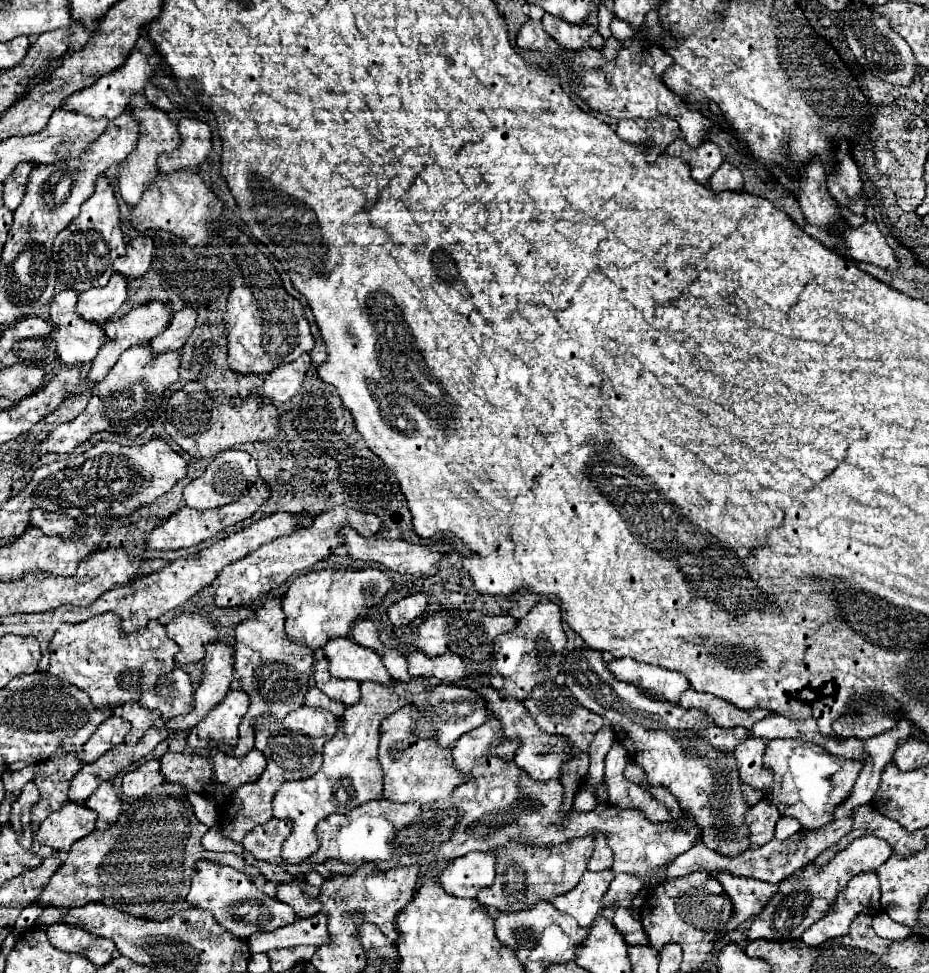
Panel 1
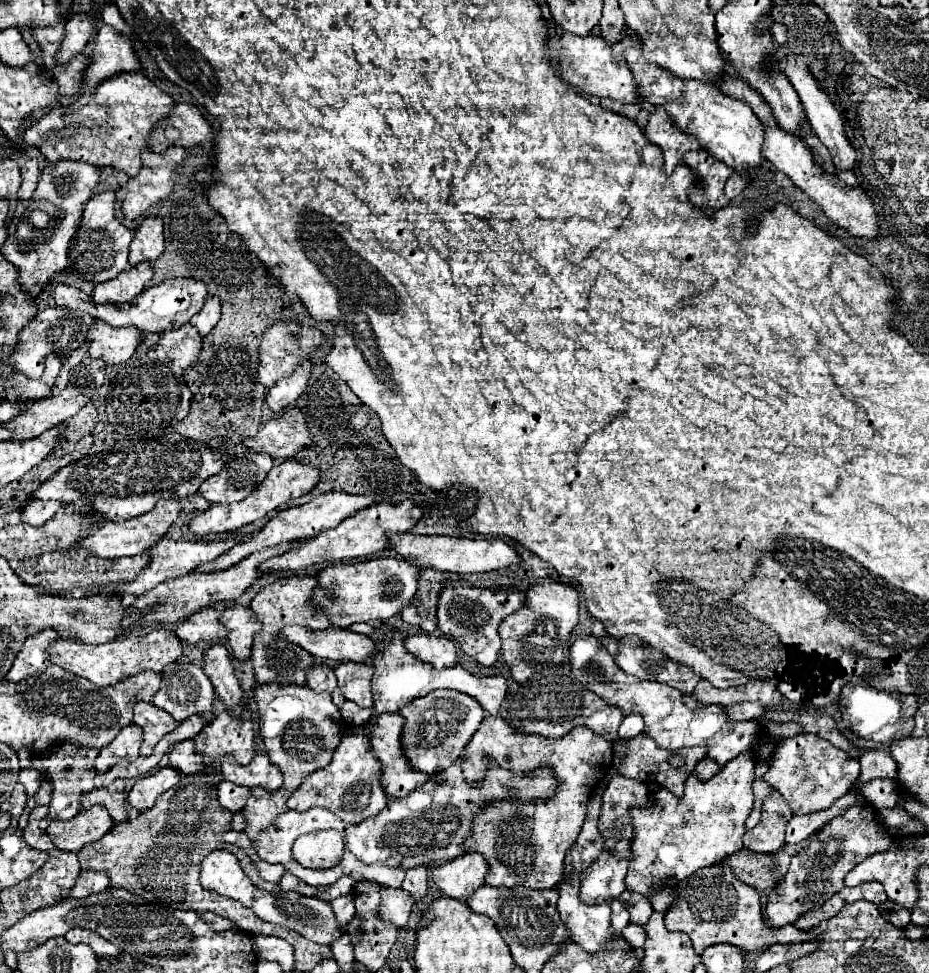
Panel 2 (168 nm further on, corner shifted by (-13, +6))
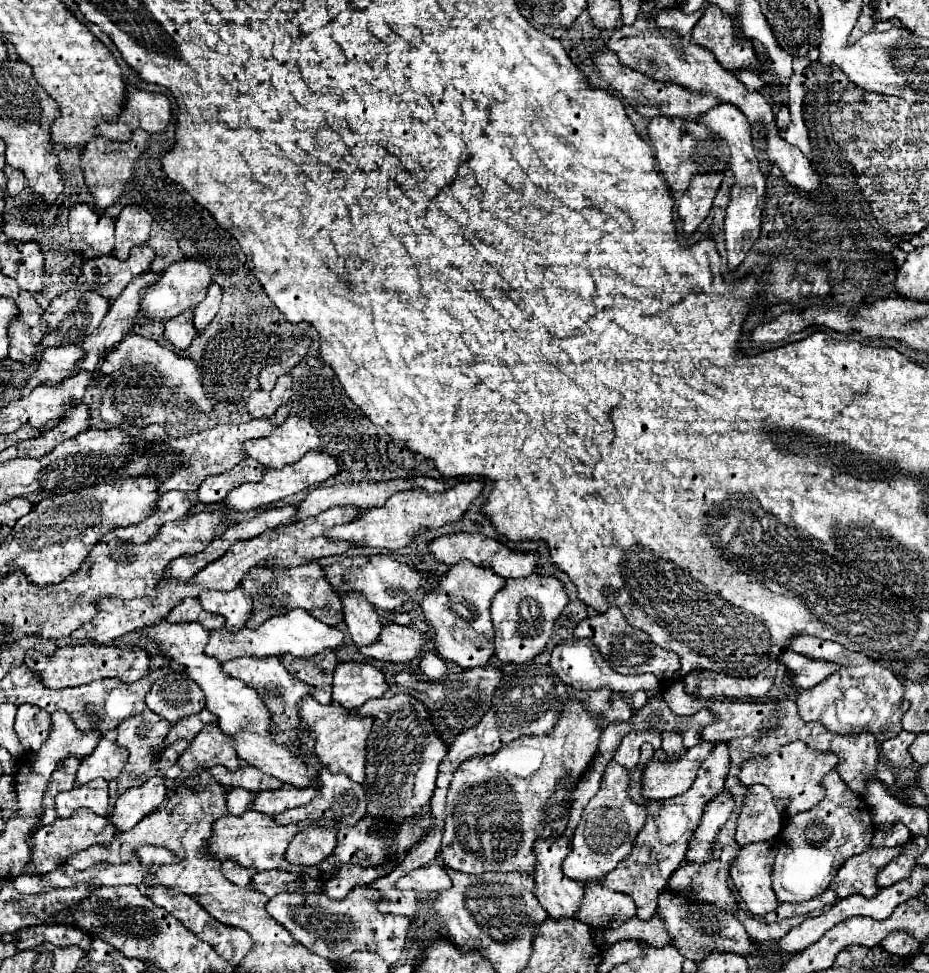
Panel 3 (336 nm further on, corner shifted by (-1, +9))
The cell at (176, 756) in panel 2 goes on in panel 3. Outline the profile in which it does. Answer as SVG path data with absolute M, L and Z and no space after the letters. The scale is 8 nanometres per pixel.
M176 741L172 747L167 747L166 751L159 754L159 773L169 779L176 779L180 776L182 769L178 767L177 759L184 749L189 747L188 741Z

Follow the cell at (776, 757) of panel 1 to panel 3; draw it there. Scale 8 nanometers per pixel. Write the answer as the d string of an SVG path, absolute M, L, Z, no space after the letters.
M794 741L776 749L768 757L752 757L750 761L746 761L738 773L738 779L744 785L754 785L754 783L766 785L774 795L780 815L788 819L806 809L812 809L814 805L818 805L818 801L822 801L824 797L822 777L836 767L838 767L838 757L834 757L834 753L818 753L802 741Z

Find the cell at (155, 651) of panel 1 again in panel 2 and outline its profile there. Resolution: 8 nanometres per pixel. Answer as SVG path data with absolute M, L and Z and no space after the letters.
M160 628L160 630L152 630L146 636L132 636L132 638L124 638L124 640L116 640L116 642L108 642L108 644L84 644L80 640L54 640L54 644L50 644L48 648L50 654L50 662L64 668L66 672L86 678L96 686L110 686L116 684L118 680L124 680L126 676L134 676L142 670L154 670L154 672L162 672L166 664L178 660L182 656L182 646L178 636L174 636L174 632L170 628Z

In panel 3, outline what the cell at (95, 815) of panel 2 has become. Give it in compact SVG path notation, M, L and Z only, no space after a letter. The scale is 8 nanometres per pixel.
M78 809L72 817L58 817L52 825L48 827L40 827L34 831L34 851L32 851L32 859L36 863L36 871L38 873L48 873L48 871L54 871L56 867L64 865L68 855L70 853L76 853L76 851L82 851L94 843L104 843L108 845L114 837L116 829L108 823L106 817L102 815L96 815L96 813L90 813L90 809Z

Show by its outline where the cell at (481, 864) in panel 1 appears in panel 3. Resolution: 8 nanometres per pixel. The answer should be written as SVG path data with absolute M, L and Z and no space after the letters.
M430 863L420 869L414 869L412 873L404 875L398 881L398 889L414 889L414 891L426 891L426 893L440 893L450 889L452 879L448 875L448 867L440 863Z

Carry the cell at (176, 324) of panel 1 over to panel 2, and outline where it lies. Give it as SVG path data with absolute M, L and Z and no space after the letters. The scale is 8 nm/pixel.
M208 296L204 308L198 312L198 316L194 316L194 320L196 320L196 328L202 336L210 334L210 330L220 320L220 298L218 296Z

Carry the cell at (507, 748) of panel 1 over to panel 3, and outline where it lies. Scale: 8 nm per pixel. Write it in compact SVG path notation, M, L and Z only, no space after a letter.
M566 701L566 707L562 709L562 717L558 719L558 723L554 725L550 735L544 735L544 737L518 737L514 743L508 743L506 747L498 749L498 753L492 753L488 757L470 757L470 761L464 761L464 765L460 765L454 771L454 777L450 781L450 787L448 787L448 797L446 797L446 823L444 823L444 835L442 835L442 845L440 845L440 857L442 857L444 865L448 865L448 867L452 867L456 871L462 871L462 873L470 873L470 875L480 875L480 873L486 873L486 871L500 871L500 873L520 871L520 873L530 873L532 875L534 865L536 865L534 843L538 839L550 839L550 837L562 835L566 825L568 825L568 813L562 815L562 817L556 817L556 819L546 813L546 809L550 807L550 797L556 793L558 781L570 777L570 781L574 785L578 781L576 771L580 771L580 777L582 777L582 773L586 773L586 769L590 767L590 761L594 759L594 753L598 751L600 733L602 733L602 729L600 729L598 721L580 705L580 701Z

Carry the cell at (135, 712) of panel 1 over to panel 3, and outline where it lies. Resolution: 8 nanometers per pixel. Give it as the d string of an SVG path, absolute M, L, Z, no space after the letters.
M148 709L134 717L128 717L118 725L118 743L124 745L130 753L126 763L126 771L134 775L142 775L152 765L152 755L156 755L158 745L170 731L170 723Z

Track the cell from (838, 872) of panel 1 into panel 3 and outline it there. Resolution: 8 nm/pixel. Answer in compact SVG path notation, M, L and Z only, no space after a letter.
M830 771L822 779L822 785L826 787L826 797L814 809L790 817L784 825L784 831L788 831L792 839L782 841L772 871L772 887L780 903L808 901L826 891L830 879L844 861L866 851L876 833L876 825L864 799L848 789L838 771Z

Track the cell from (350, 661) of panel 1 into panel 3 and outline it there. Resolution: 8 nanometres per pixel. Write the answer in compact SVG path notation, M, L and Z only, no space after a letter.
M294 609L286 615L270 617L264 621L258 629L240 629L236 633L228 633L226 629L216 629L210 633L210 641L206 645L206 653L216 657L220 663L226 663L234 657L242 655L256 655L256 657L266 657L266 655L282 655L282 653L292 653L296 657L310 657L314 653L320 653L322 649L336 649L344 643L344 631L338 627L330 627L318 619L314 619L310 613L302 609Z

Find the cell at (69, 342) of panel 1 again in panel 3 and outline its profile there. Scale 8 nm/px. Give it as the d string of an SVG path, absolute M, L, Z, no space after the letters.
M126 333L126 337L122 337L122 341L104 357L102 365L100 365L100 371L102 373L112 373L120 367L126 367L126 365L140 365L140 363L150 363L156 371L162 373L162 377L166 379L166 385L174 389L176 395L182 395L186 401L192 401L192 405L200 407L202 411L210 411L210 399L208 395L204 393L202 389L202 379L200 379L200 371L196 367L194 361L190 359L184 359L184 357L178 357L174 351L158 345L156 341L152 339L146 339L142 335L136 335L136 333Z

